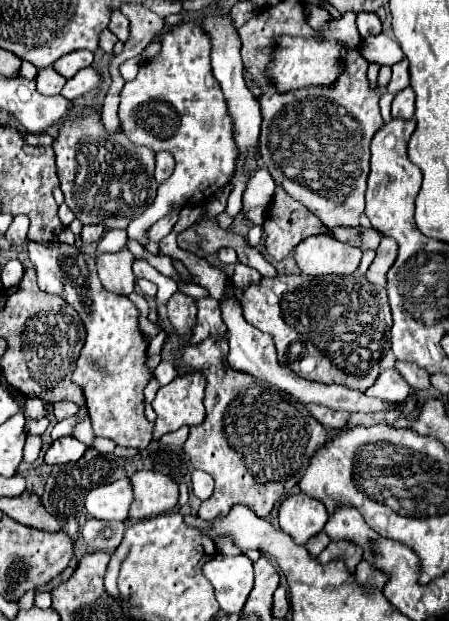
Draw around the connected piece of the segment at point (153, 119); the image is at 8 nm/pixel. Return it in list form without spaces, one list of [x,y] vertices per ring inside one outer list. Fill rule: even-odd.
[[[182,22],[162,36],[162,50],[156,56],[156,60],[146,62],[138,76],[132,82],[126,82],[122,88],[122,102],[120,102],[120,128],[124,134],[138,146],[148,146],[154,152],[158,150],[168,150],[176,158],[176,168],[174,174],[158,186],[158,196],[156,202],[142,214],[138,216],[130,226],[128,226],[128,238],[134,238],[140,242],[144,248],[148,244],[148,230],[154,222],[158,222],[162,216],[168,214],[172,206],[180,204],[204,204],[218,188],[226,186],[236,170],[236,142],[232,140],[232,116],[228,114],[228,104],[222,94],[220,84],[216,82],[210,66],[210,40],[204,36],[202,28],[196,22]]]

